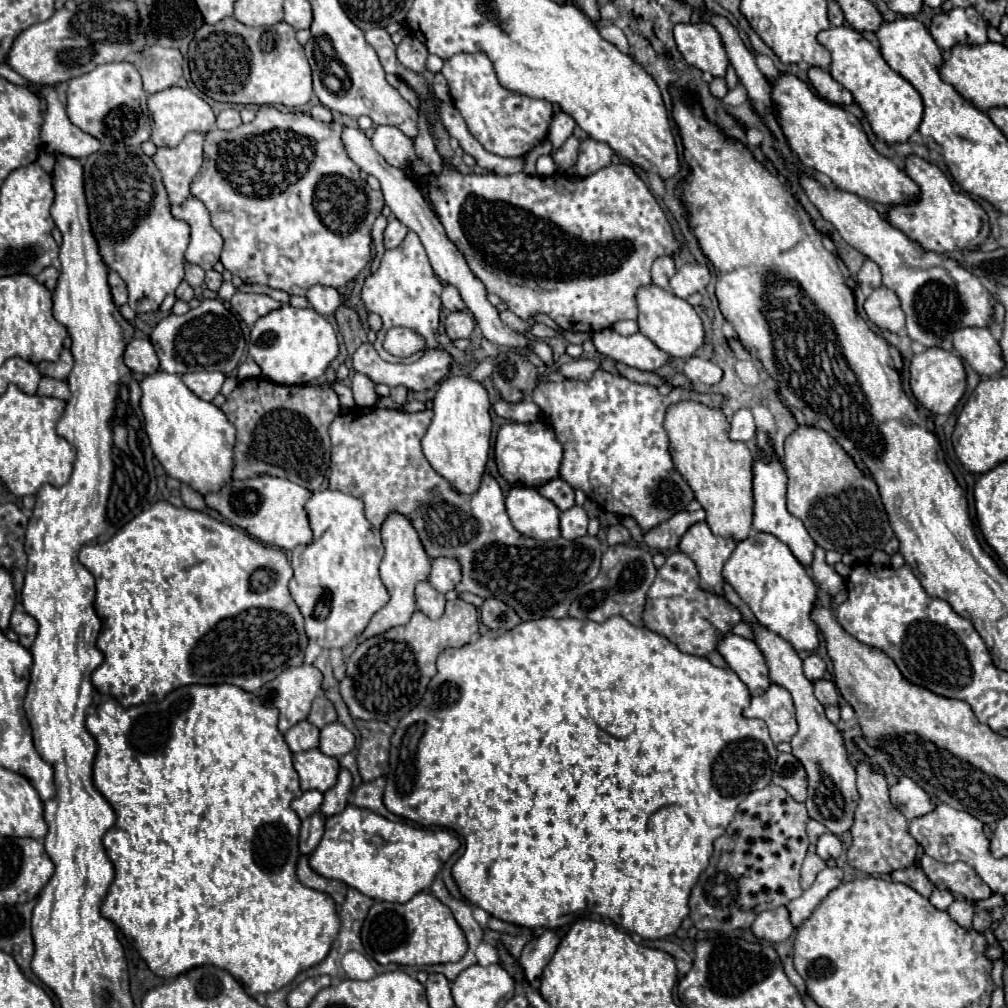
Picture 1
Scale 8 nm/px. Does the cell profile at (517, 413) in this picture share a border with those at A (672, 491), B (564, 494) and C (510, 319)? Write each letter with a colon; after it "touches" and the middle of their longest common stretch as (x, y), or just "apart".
A: touches (538, 407)
B: apart
C: apart

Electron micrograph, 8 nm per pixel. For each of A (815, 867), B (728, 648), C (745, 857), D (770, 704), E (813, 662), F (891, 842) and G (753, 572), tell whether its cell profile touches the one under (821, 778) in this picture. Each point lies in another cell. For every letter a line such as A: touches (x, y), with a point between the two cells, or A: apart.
A: apart
B: touches (762, 657)
C: touches (806, 811)
D: touches (793, 704)
E: touches (804, 673)
F: touches (859, 796)
G: touches (779, 636)

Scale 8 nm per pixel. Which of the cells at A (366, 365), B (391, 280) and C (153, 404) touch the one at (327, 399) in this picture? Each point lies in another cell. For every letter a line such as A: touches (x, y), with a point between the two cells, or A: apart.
A: apart
B: apart
C: touches (235, 439)

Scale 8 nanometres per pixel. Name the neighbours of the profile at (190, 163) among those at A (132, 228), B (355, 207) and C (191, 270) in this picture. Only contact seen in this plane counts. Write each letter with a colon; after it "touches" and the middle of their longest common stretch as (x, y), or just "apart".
A: touches (162, 180)
B: touches (200, 166)
C: apart

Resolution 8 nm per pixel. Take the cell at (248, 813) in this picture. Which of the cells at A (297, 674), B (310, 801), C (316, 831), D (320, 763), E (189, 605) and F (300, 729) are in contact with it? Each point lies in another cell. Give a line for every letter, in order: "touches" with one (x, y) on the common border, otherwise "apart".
A: touches (275, 710)
B: touches (293, 809)
C: touches (298, 838)
D: touches (296, 773)
E: touches (180, 687)
F: touches (286, 744)

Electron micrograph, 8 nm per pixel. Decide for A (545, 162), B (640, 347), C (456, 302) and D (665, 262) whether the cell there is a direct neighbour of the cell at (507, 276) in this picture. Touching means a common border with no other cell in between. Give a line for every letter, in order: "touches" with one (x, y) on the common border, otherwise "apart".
A: touches (547, 175)
B: touches (602, 329)
C: apart
D: touches (654, 262)

